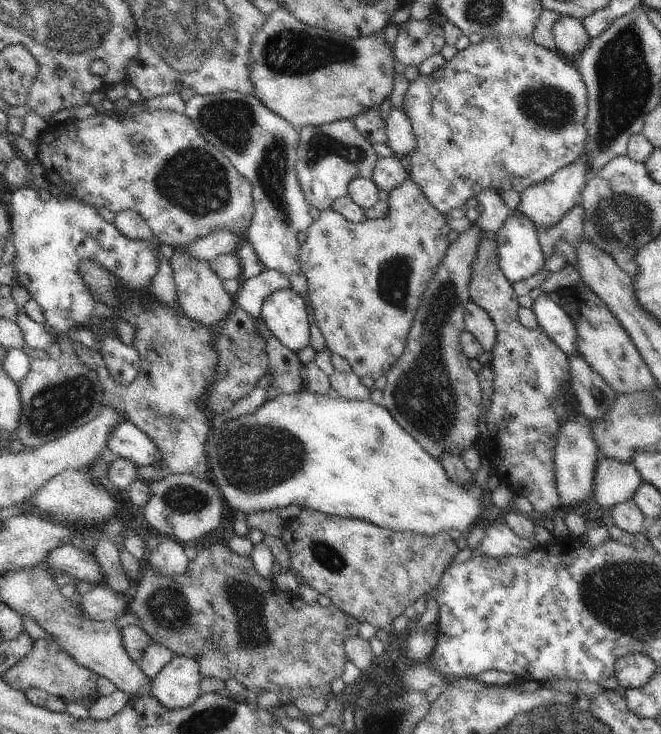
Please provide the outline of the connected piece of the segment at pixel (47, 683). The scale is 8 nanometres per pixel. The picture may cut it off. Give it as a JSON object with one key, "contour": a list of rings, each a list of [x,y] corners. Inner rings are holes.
{"contour":[[[46,638],[34,640],[30,652],[21,658],[12,668],[4,671],[1,677],[12,688],[25,691],[27,688],[39,688],[49,692],[56,698],[61,698],[66,704],[76,702],[88,710],[96,704],[99,698],[97,682],[99,674],[90,667],[85,667],[74,662],[74,659],[62,650],[58,643]]]}

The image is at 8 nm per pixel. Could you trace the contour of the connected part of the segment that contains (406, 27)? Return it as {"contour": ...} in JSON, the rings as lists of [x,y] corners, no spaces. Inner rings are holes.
{"contour":[[[430,18],[421,21],[409,19],[398,27],[398,35],[394,43],[395,56],[401,59],[405,66],[418,66],[434,53],[440,53],[445,43],[445,34],[440,24],[435,23]]]}

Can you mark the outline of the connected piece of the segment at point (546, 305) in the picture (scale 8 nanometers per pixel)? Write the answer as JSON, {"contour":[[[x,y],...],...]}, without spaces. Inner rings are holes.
{"contour":[[[541,294],[533,302],[539,330],[544,331],[568,356],[579,353],[577,332],[570,315],[551,297]]]}

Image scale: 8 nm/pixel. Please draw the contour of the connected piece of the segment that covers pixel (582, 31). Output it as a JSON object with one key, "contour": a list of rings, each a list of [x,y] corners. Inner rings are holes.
{"contour":[[[562,15],[552,29],[556,48],[566,58],[576,58],[589,46],[591,40],[582,21],[568,15]]]}

